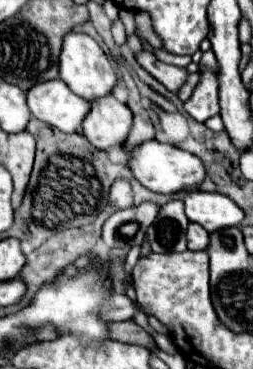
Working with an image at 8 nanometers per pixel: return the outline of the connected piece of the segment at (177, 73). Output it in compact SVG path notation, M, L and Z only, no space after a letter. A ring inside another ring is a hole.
M145 50L139 54L137 62L139 62L151 76L155 76L167 90L171 90L171 92L179 92L179 88L185 84L187 74L189 74L185 68L165 64L165 62L157 60L151 52L145 52Z

